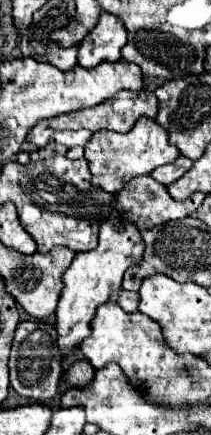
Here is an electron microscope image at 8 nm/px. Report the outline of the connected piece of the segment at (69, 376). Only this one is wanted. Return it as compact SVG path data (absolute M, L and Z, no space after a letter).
M77 361L77 363L73 363L73 367L65 373L65 379L67 379L67 383L73 385L73 387L83 387L83 385L87 385L87 383L93 379L93 373L95 373L95 369L93 369L87 361Z

